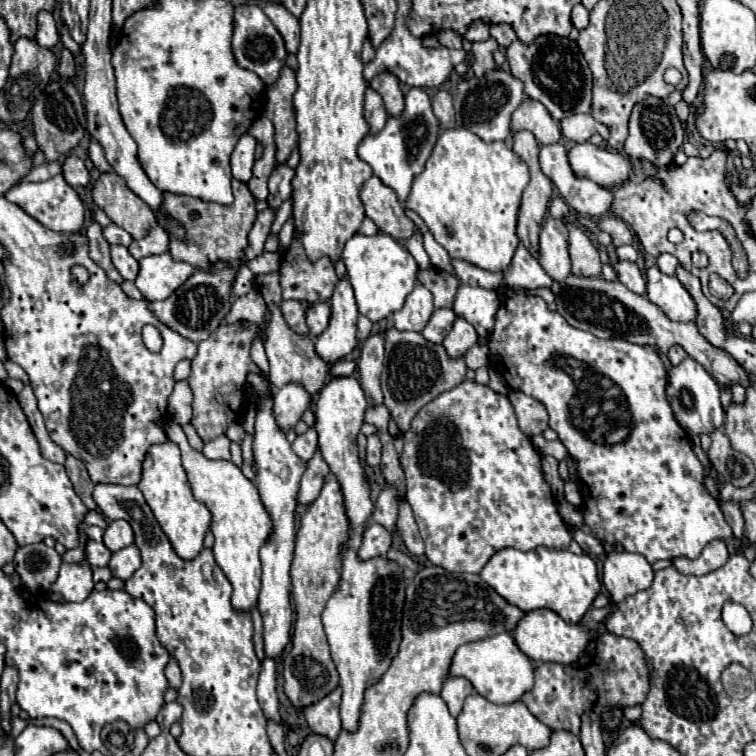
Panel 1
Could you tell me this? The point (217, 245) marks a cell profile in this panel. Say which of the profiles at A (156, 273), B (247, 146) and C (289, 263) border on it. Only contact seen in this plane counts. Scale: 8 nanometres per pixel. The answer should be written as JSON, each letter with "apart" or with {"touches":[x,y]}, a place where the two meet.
{"A":{"touches":[180,260]},"B":{"touches":[240,180]},"C":"apart"}

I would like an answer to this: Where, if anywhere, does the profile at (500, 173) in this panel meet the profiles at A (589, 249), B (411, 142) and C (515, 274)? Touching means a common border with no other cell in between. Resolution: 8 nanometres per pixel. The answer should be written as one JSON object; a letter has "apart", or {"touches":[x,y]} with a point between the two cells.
{"A":"apart","B":{"touches":[422,169]},"C":{"touches":[512,259]}}

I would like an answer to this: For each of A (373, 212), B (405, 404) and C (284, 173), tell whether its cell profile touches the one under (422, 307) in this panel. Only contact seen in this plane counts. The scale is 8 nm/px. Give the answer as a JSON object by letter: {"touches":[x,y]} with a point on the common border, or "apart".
{"A":"apart","B":{"touches":[403,330]},"C":"apart"}

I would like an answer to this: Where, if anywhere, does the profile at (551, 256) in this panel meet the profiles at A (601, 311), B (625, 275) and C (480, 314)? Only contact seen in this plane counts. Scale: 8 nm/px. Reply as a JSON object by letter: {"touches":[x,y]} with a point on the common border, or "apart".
{"A":{"touches":[564,279]},"B":"apart","C":"apart"}

